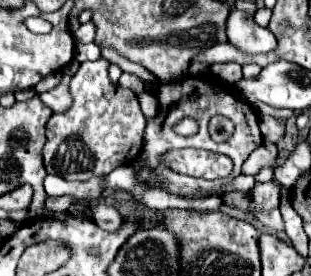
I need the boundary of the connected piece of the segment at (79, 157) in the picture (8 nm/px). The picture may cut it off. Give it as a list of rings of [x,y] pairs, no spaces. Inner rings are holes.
[[[96,60],[96,62],[82,62],[78,72],[72,76],[70,92],[74,98],[74,104],[64,114],[52,114],[52,118],[46,124],[46,144],[42,150],[44,168],[48,174],[60,176],[64,180],[88,180],[92,176],[106,176],[120,164],[134,162],[142,152],[142,134],[146,128],[146,118],[142,116],[140,104],[132,90],[124,90],[118,84],[110,82],[108,78],[108,62]]]

